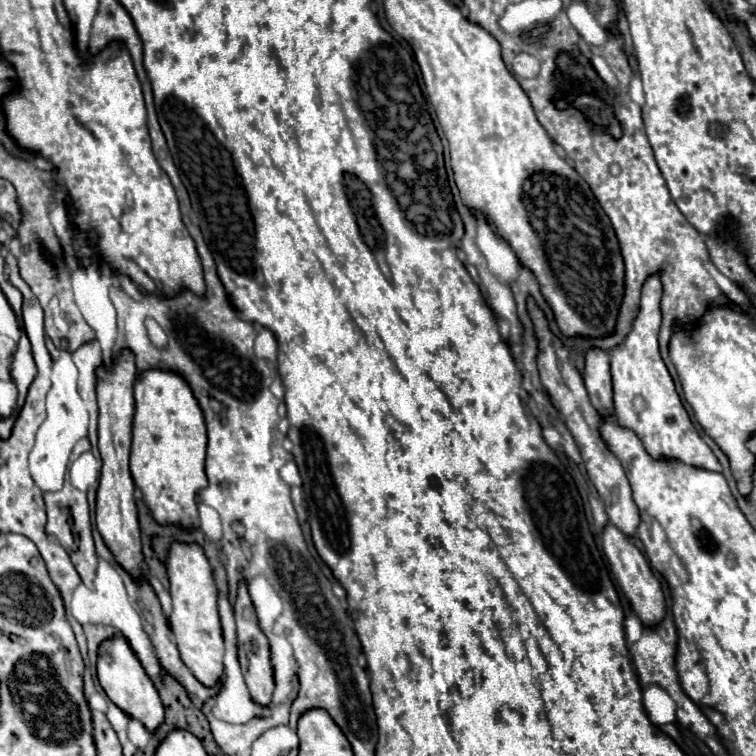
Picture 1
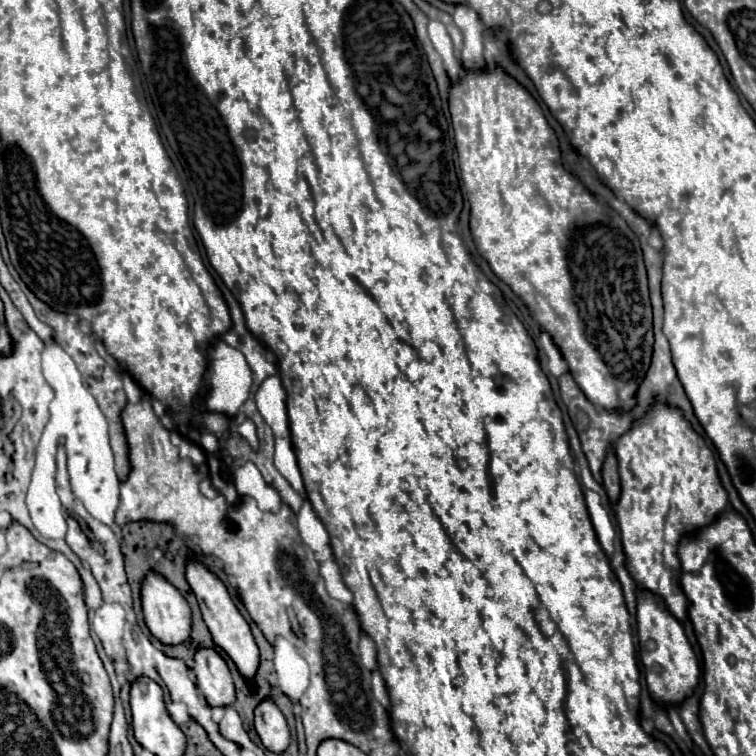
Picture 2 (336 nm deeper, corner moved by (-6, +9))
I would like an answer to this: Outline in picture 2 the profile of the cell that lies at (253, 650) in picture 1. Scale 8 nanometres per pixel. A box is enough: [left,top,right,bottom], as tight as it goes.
[254,696,290,752]

